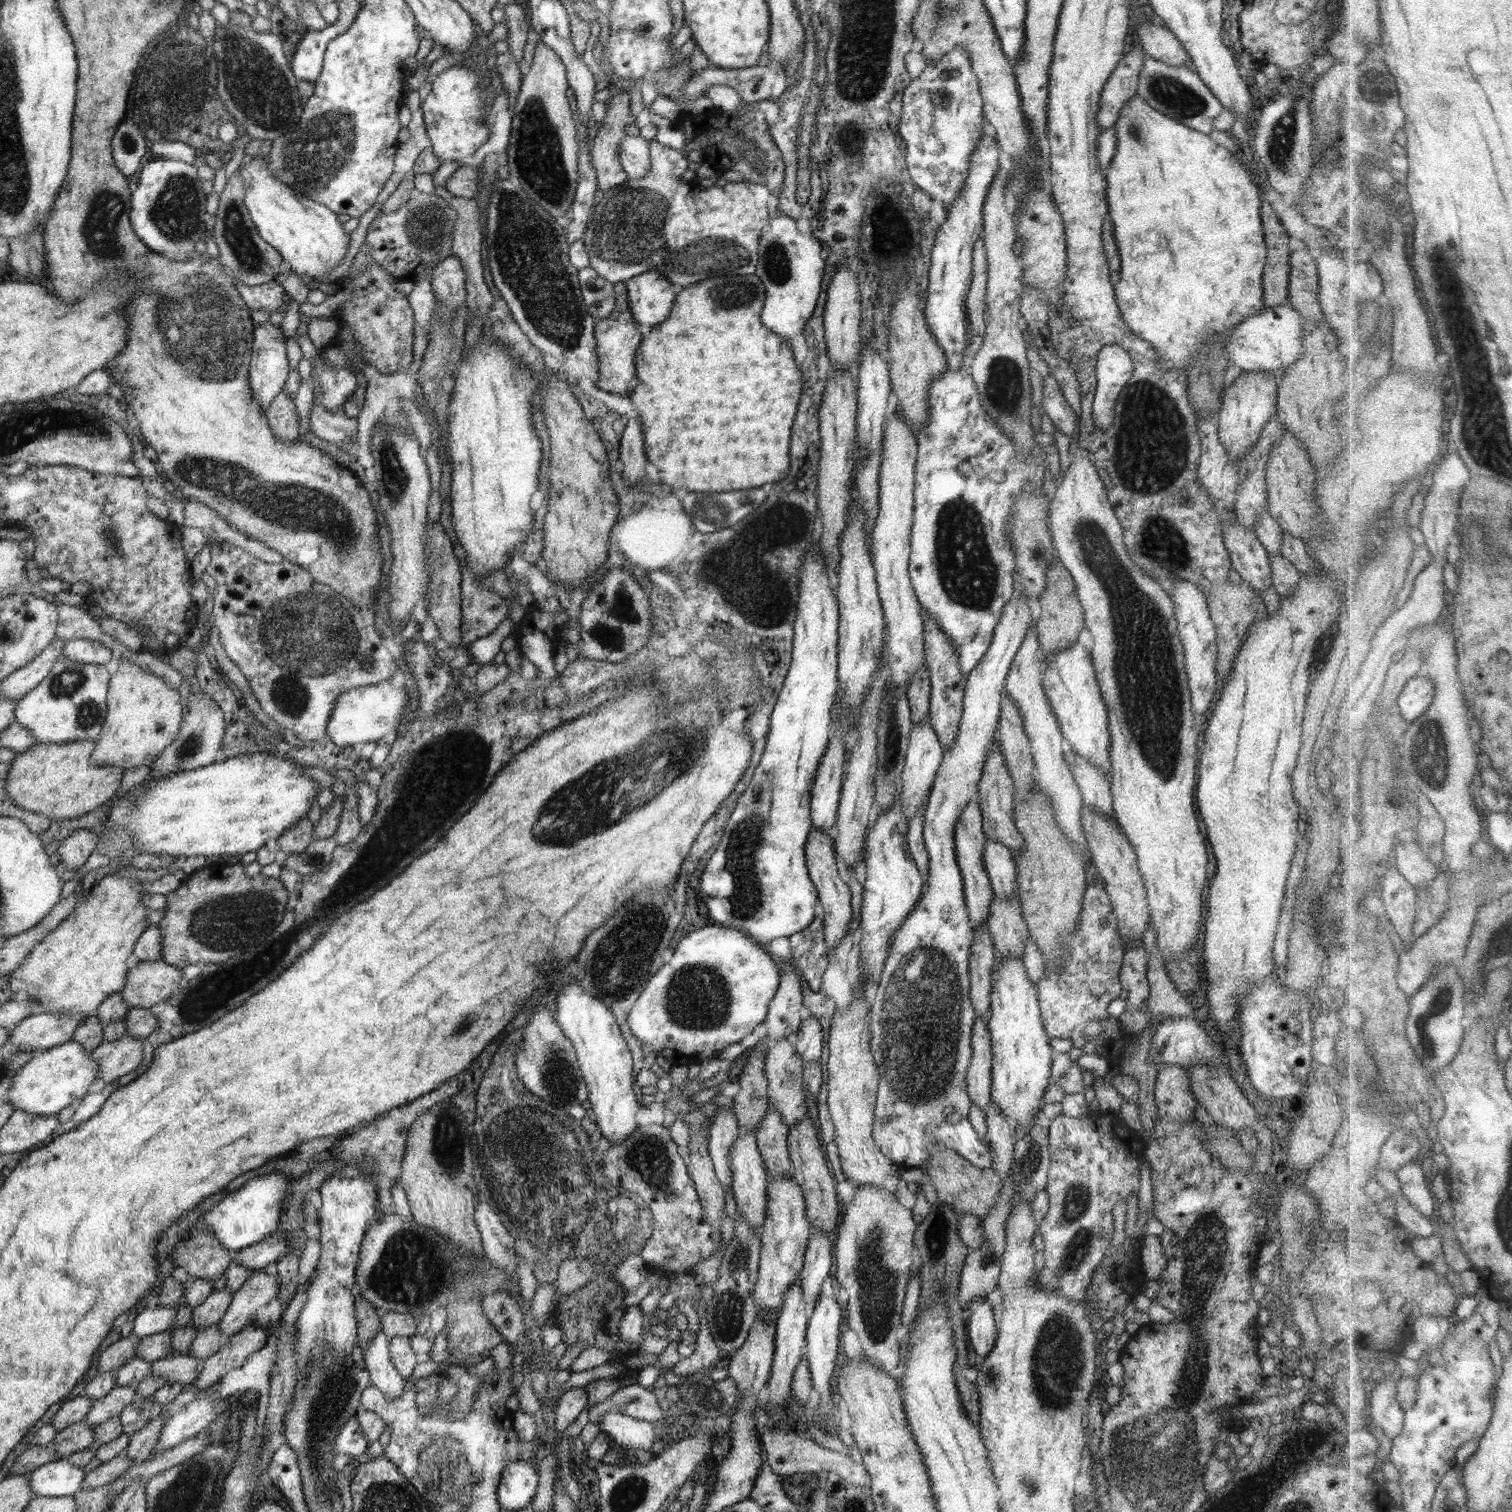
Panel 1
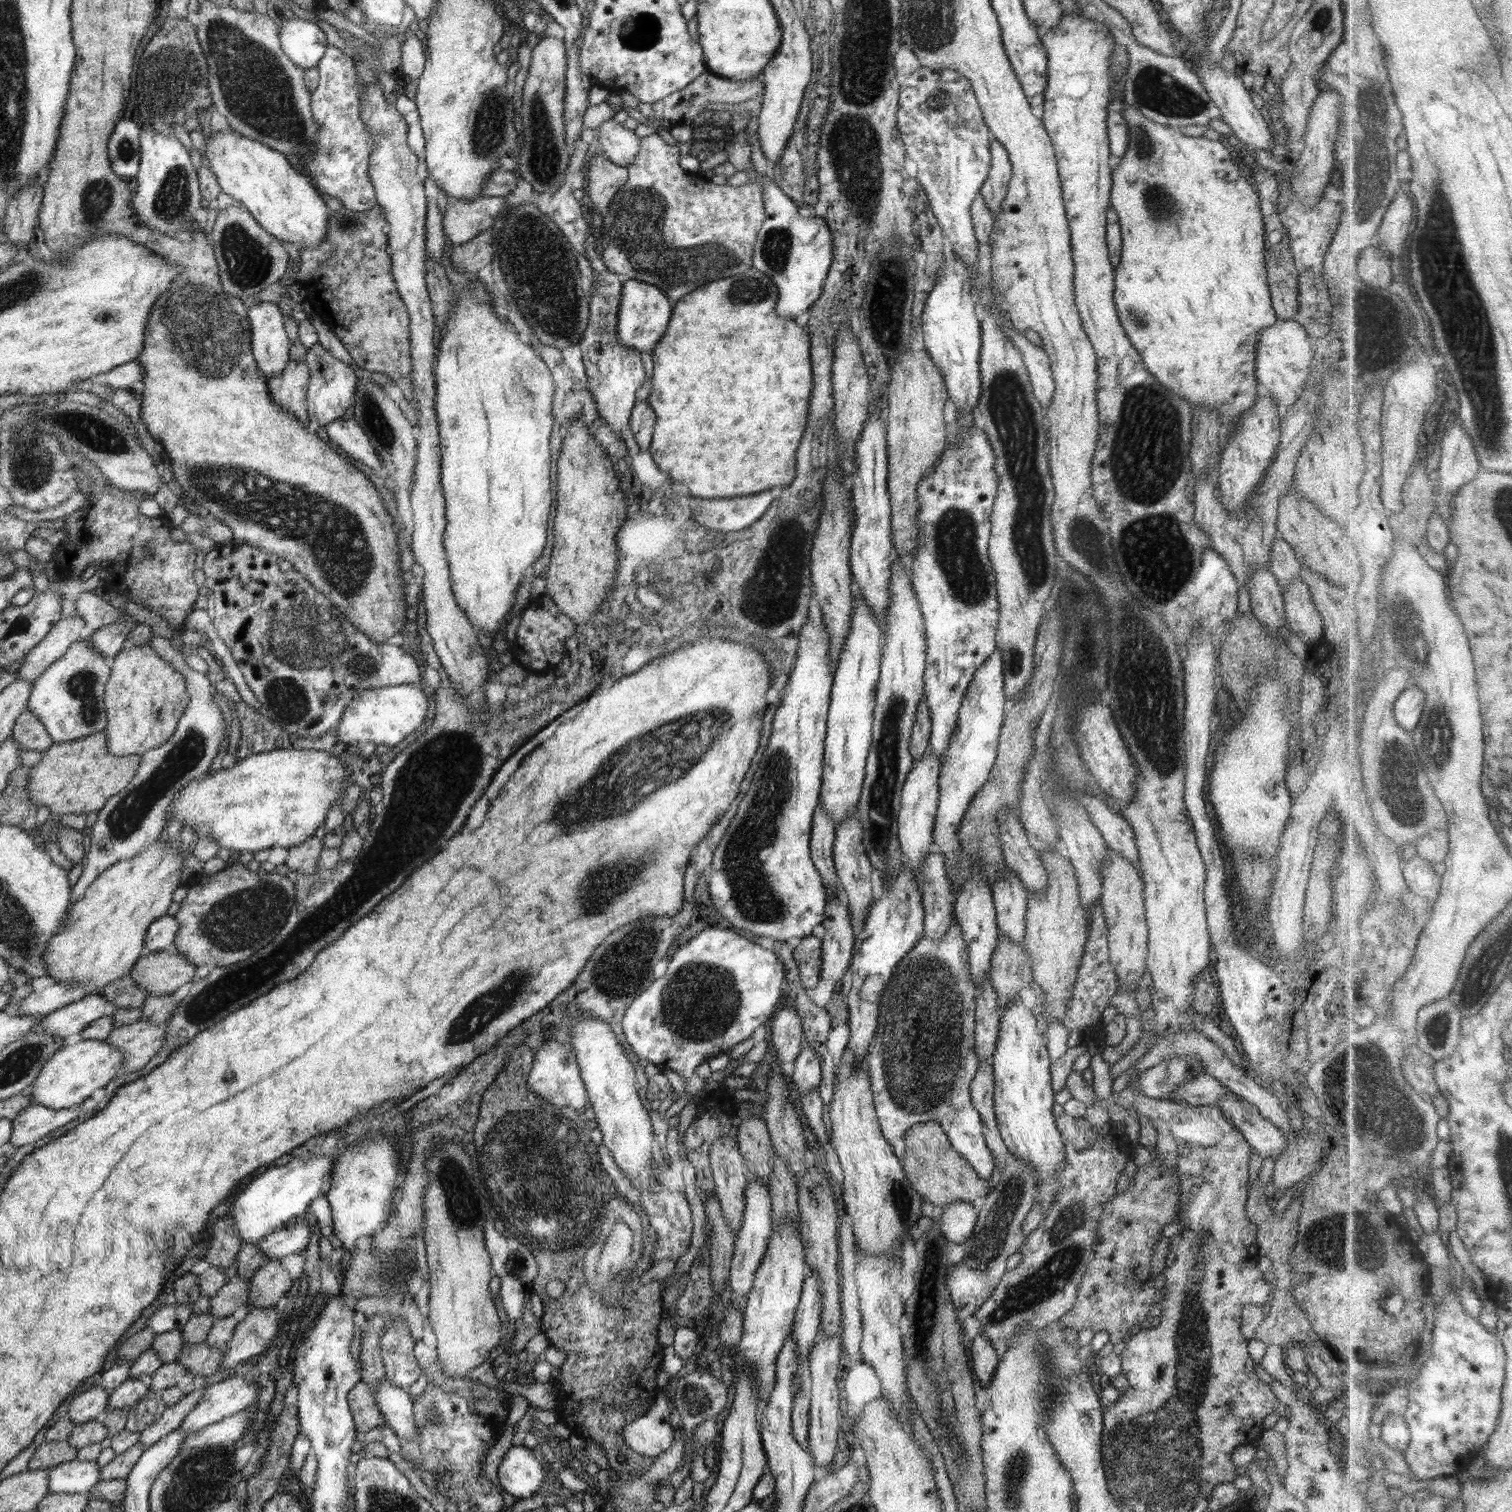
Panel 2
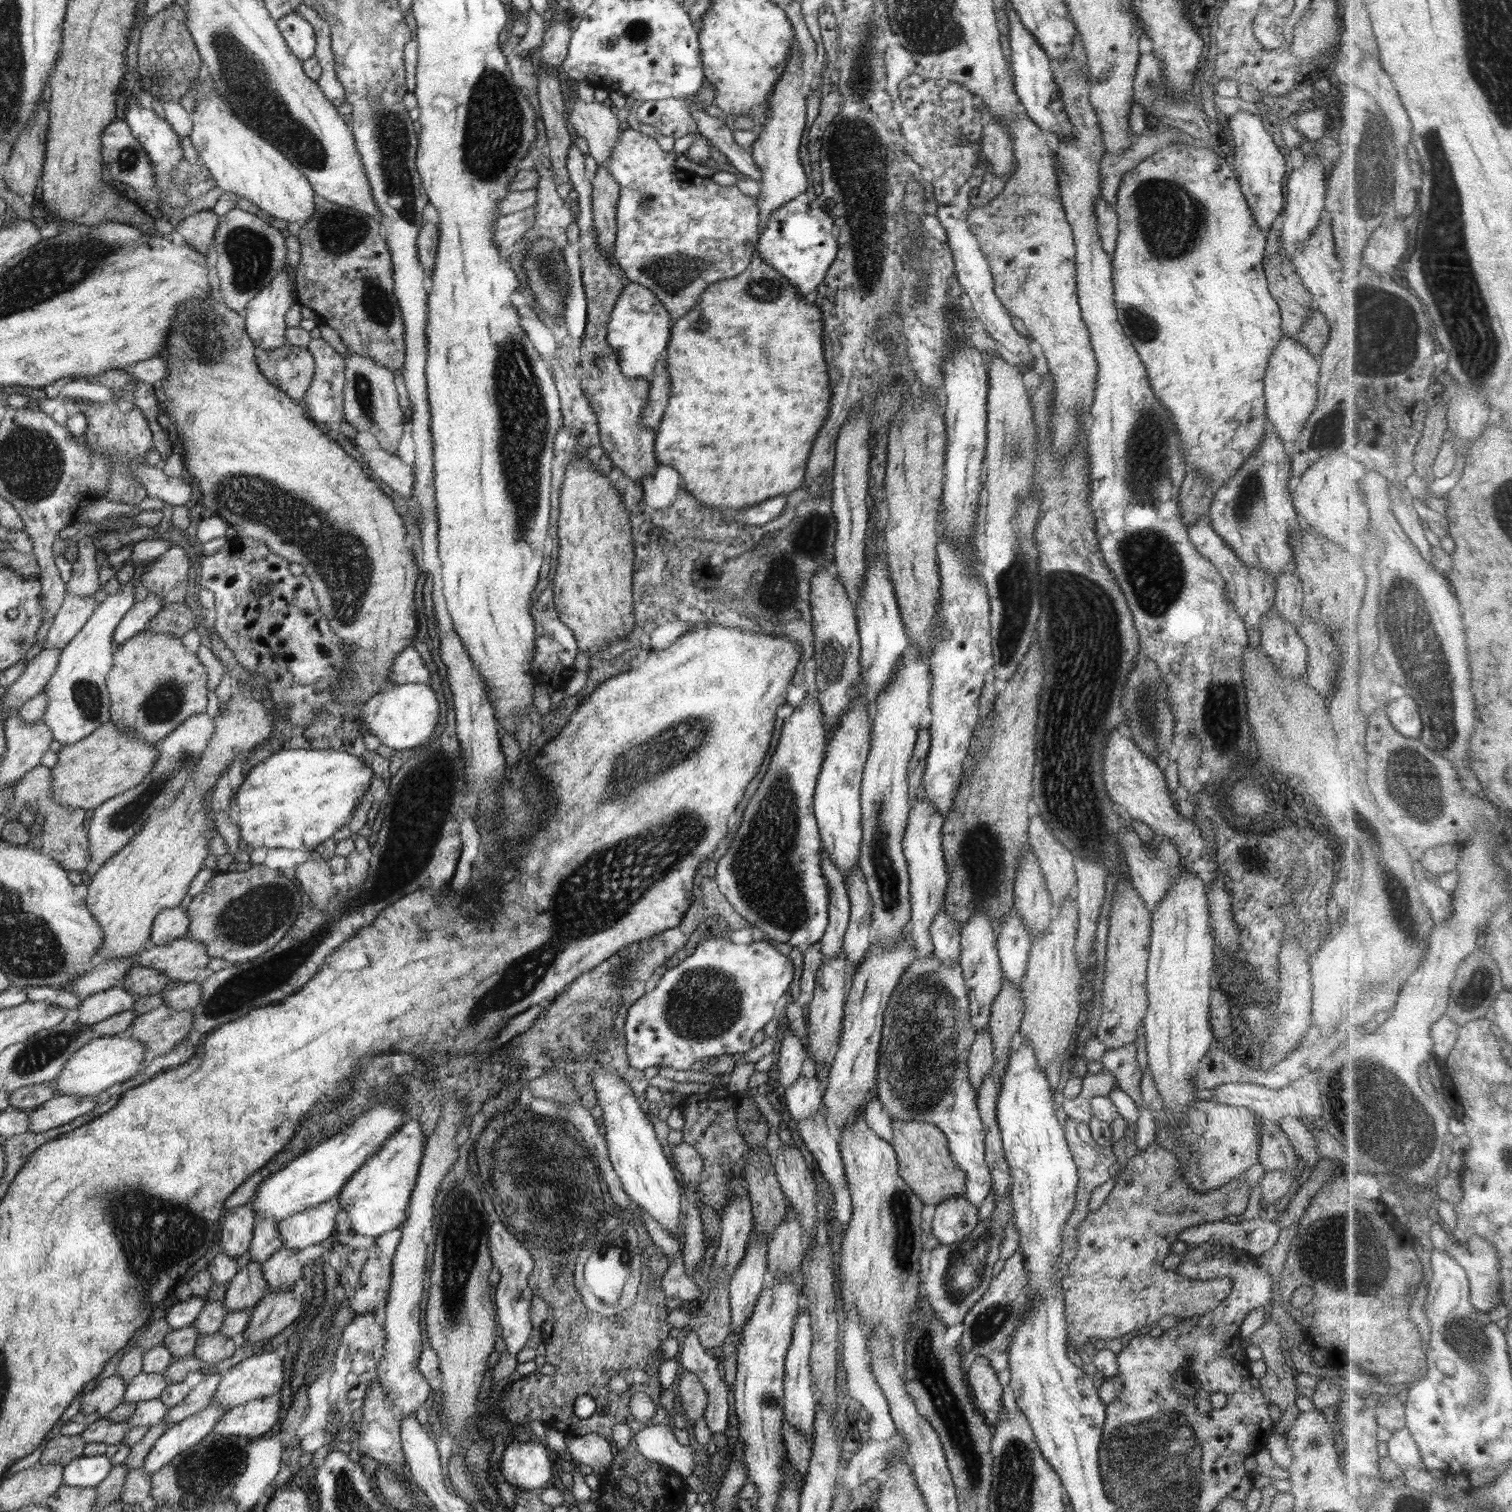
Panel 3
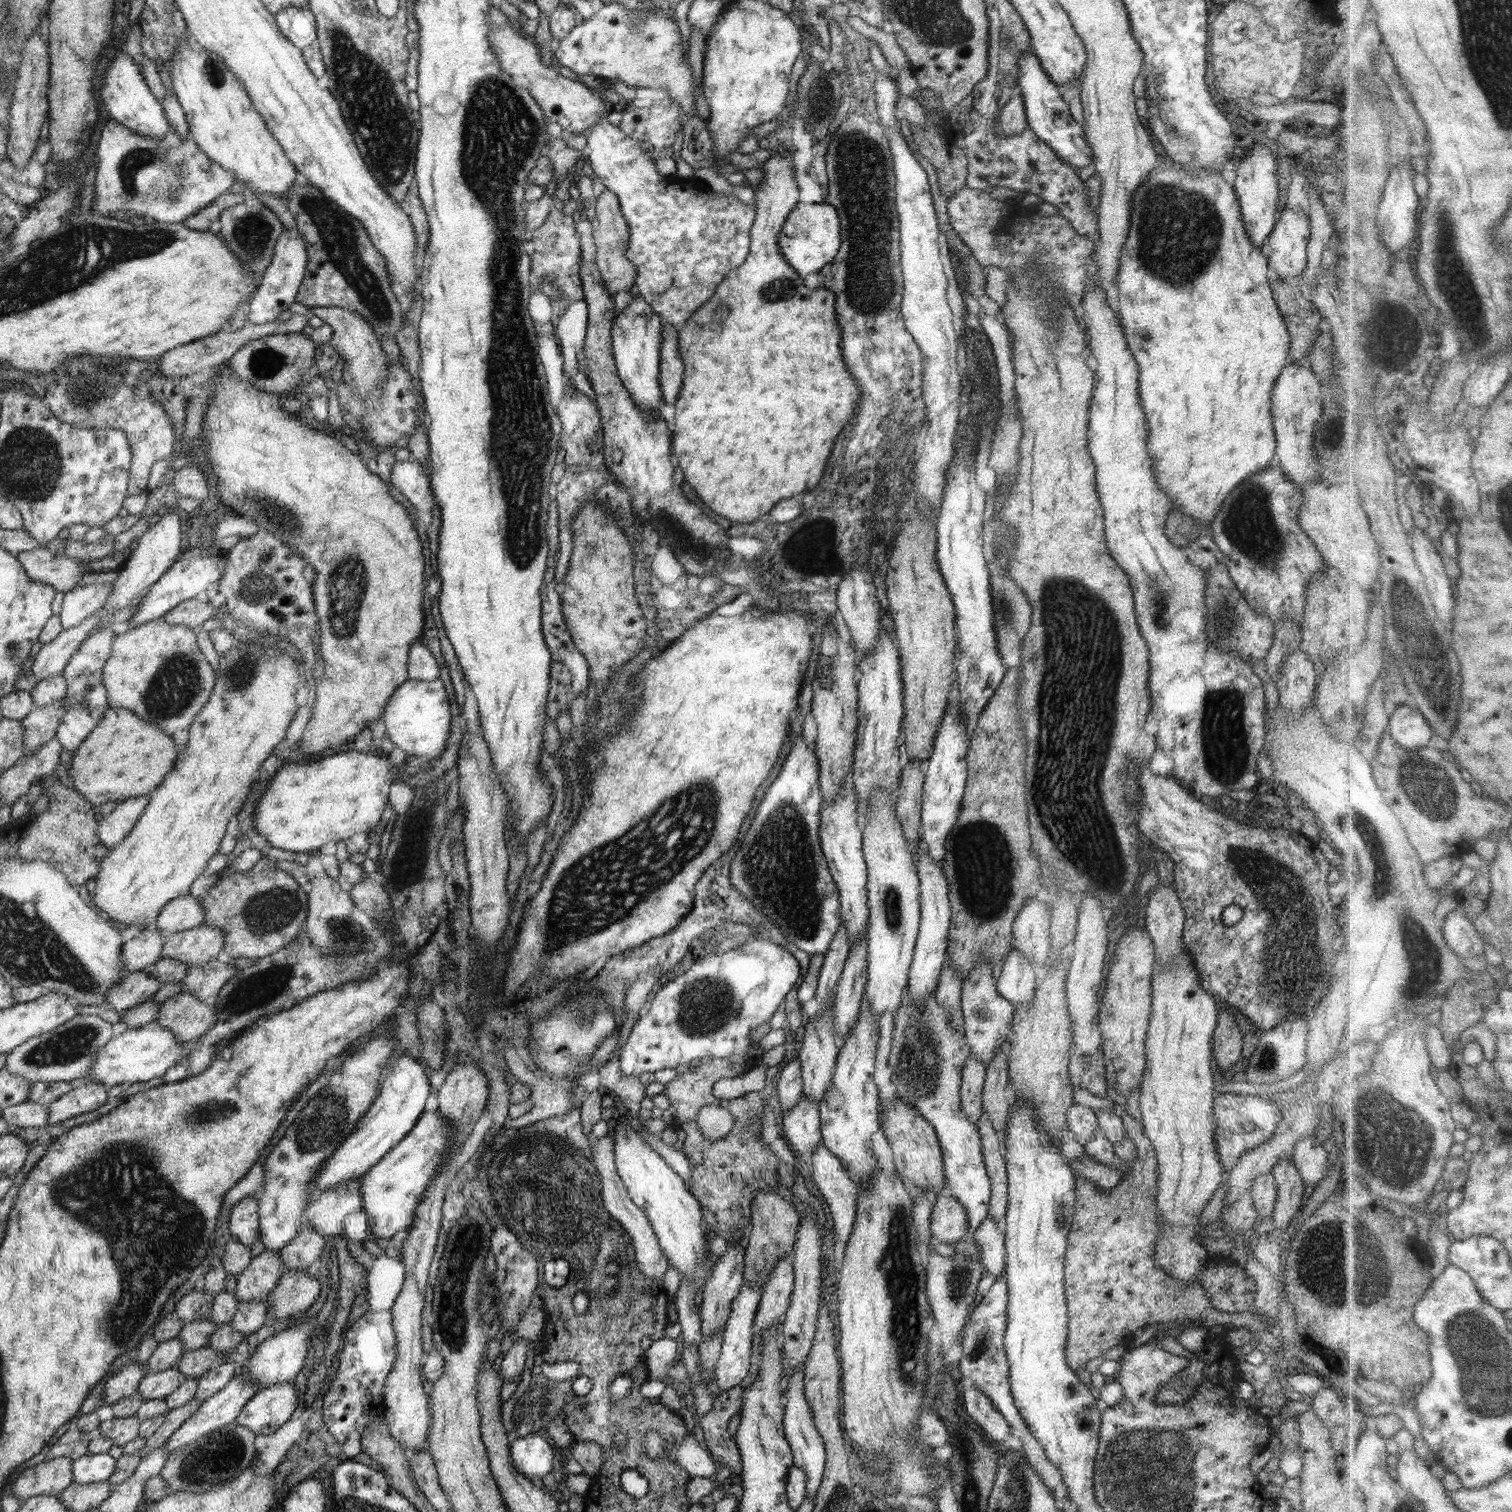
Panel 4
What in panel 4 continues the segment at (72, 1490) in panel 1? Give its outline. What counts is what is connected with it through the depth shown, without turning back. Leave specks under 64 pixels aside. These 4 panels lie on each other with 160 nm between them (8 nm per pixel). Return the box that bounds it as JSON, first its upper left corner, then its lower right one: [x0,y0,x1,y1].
[73,1453,116,1484]

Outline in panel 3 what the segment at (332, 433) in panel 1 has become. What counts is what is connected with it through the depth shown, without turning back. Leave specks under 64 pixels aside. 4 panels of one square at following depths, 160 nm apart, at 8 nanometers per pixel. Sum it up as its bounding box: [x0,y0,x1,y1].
[355,443,414,499]

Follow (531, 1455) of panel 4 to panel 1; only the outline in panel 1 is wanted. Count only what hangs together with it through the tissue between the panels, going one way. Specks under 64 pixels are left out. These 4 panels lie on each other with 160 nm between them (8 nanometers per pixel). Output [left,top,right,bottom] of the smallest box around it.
[498,1461,538,1511]

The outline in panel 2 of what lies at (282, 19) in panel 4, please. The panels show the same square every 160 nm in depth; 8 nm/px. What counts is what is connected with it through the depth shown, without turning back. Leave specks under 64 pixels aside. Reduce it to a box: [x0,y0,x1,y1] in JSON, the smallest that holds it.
[281,20,330,70]

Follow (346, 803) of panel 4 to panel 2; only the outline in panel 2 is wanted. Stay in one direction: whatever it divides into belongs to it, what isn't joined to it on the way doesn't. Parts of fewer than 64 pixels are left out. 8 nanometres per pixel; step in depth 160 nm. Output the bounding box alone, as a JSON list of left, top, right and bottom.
[167,750,350,856]

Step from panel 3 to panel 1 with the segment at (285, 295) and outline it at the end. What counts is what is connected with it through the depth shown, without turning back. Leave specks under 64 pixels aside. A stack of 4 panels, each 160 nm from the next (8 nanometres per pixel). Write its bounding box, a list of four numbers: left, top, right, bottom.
[249,321,290,413]

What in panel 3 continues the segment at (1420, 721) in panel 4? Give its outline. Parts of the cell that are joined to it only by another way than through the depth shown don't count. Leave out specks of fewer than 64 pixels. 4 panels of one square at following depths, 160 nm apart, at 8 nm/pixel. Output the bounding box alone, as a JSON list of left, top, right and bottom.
[1388,694,1425,738]

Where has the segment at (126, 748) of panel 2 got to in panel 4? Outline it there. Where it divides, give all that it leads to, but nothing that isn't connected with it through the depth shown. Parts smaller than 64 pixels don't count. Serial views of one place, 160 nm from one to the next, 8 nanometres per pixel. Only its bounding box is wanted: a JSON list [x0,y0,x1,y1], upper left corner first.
[104,618,217,735]

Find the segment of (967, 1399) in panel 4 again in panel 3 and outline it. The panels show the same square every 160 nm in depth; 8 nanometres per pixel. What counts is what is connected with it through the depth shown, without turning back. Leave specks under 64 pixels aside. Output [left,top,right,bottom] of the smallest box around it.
[965,1357,1004,1418]

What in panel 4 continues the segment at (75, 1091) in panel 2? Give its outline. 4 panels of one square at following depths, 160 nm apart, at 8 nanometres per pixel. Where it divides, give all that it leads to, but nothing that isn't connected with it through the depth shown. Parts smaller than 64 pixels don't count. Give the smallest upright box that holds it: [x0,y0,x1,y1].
[86,1021,193,1088]

